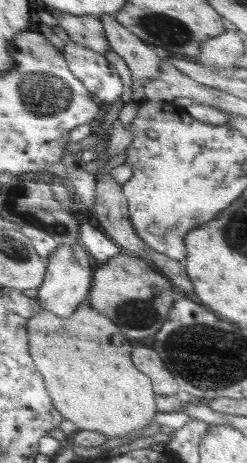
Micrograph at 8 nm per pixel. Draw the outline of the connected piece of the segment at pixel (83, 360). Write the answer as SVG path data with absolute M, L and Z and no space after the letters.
M91 299L75 315L65 319L45 309L28 327L32 355L47 379L49 393L59 412L77 424L79 430L100 431L110 438L122 437L133 431L140 433L160 413L152 376L139 371L133 363L133 343L125 341L125 337L121 337L121 343L113 341L123 331L107 315L97 311Z

